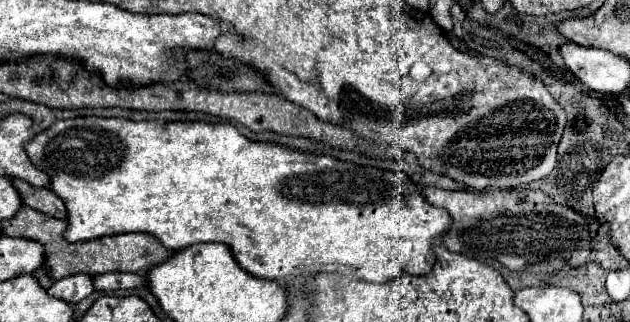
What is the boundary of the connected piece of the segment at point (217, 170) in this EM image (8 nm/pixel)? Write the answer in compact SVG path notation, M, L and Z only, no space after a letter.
M84 116L84 118L70 118L70 120L58 120L58 122L54 122L54 124L52 124L52 126L50 126L50 128L46 128L46 130L42 130L42 132L40 132L40 134L36 134L36 136L34 136L34 140L30 140L30 142L28 142L28 144L26 144L26 154L28 154L28 156L30 156L30 158L32 158L32 164L34 164L34 166L36 166L36 168L42 168L42 170L44 170L44 172L46 172L46 174L48 174L48 176L50 176L50 190L52 190L52 192L54 192L54 194L56 194L56 196L58 196L58 198L62 198L62 202L64 202L64 204L66 204L66 212L68 212L68 216L66 216L66 222L68 222L68 228L66 228L66 232L64 232L64 238L66 238L66 240L68 240L68 242L84 242L84 240L92 240L92 238L102 238L102 236L110 236L110 234L126 234L126 232L144 232L144 234L150 234L150 236L156 236L156 238L158 238L158 240L160 240L160 242L162 242L162 244L164 244L164 246L166 246L166 248L168 248L168 250L180 250L180 248L186 248L186 246L192 246L192 244L198 244L198 242L222 242L222 244L226 244L226 246L228 246L228 248L230 248L230 250L232 250L232 254L234 254L234 258L236 258L236 262L238 262L238 266L240 266L240 268L242 268L242 270L246 270L246 272L248 272L248 274L252 274L252 276L254 276L254 278L264 278L264 280L282 280L282 278L286 278L286 276L290 276L290 274L292 274L292 276L300 276L300 274L314 274L314 276L316 276L316 274L346 274L346 276L354 276L354 278L362 278L362 280L368 280L368 282L386 282L386 281L388 281L388 280L391 280L391 279L396 279L396 278L399 278L399 277L400 277L400 276L404 276L404 274L408 274L408 276L413 276L413 275L409 275L409 274L416 274L416 276L422 276L422 274L428 274L428 268L430 268L430 266L432 266L432 264L434 264L434 254L432 254L432 250L430 250L430 248L432 248L432 244L434 244L434 242L440 242L440 238L442 238L442 234L444 234L444 232L448 232L448 228L450 228L450 224L452 224L452 220L450 220L450 216L448 216L448 212L446 212L446 210L442 210L442 208L434 208L434 206L430 206L430 204L428 204L428 202L426 202L426 200L424 200L424 198L422 198L422 194L420 194L420 192L418 192L418 190L416 190L416 184L414 184L414 182L410 182L410 178L408 178L408 176L406 176L406 174L398 174L398 172L386 172L386 170L378 170L378 168L370 168L370 166L366 166L366 168L362 168L362 166L356 166L356 164L348 164L348 162L340 162L340 160L334 160L334 158L330 158L330 156L312 156L312 154L306 154L306 152L298 152L298 150L290 150L290 148L284 148L284 146L278 146L278 144L266 144L266 142L250 142L250 140L248 140L248 138L244 138L244 136L242 136L242 134L240 134L240 132L238 132L238 130L236 130L236 128L234 128L234 126L232 126L232 124L208 124L208 122L154 122L154 120L148 120L148 122L134 122L134 120L124 120L124 118L98 118L98 116Z

